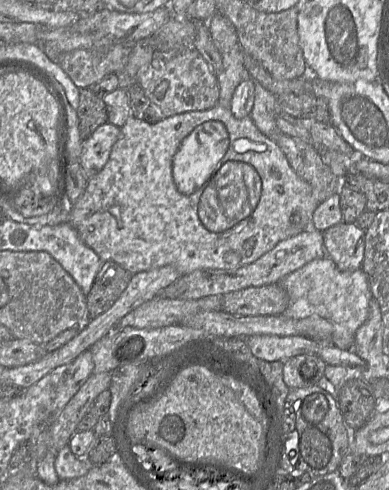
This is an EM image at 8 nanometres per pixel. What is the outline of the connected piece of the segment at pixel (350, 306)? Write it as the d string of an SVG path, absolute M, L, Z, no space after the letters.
M325 255L288 274L278 284L289 297L288 306L282 314L296 319L311 315L321 316L334 325L329 341L322 342L330 342L341 349L354 350L356 331L367 320L370 313L370 301L373 298L367 276L362 268L342 271L328 255Z

